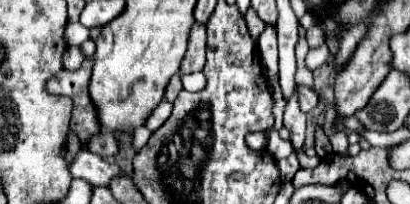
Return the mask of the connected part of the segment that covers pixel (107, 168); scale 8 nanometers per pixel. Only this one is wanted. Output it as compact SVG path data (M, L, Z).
M78 150L74 160L70 162L70 172L74 178L82 178L94 186L108 186L112 176L118 174L118 164L112 156L102 158L100 154Z

